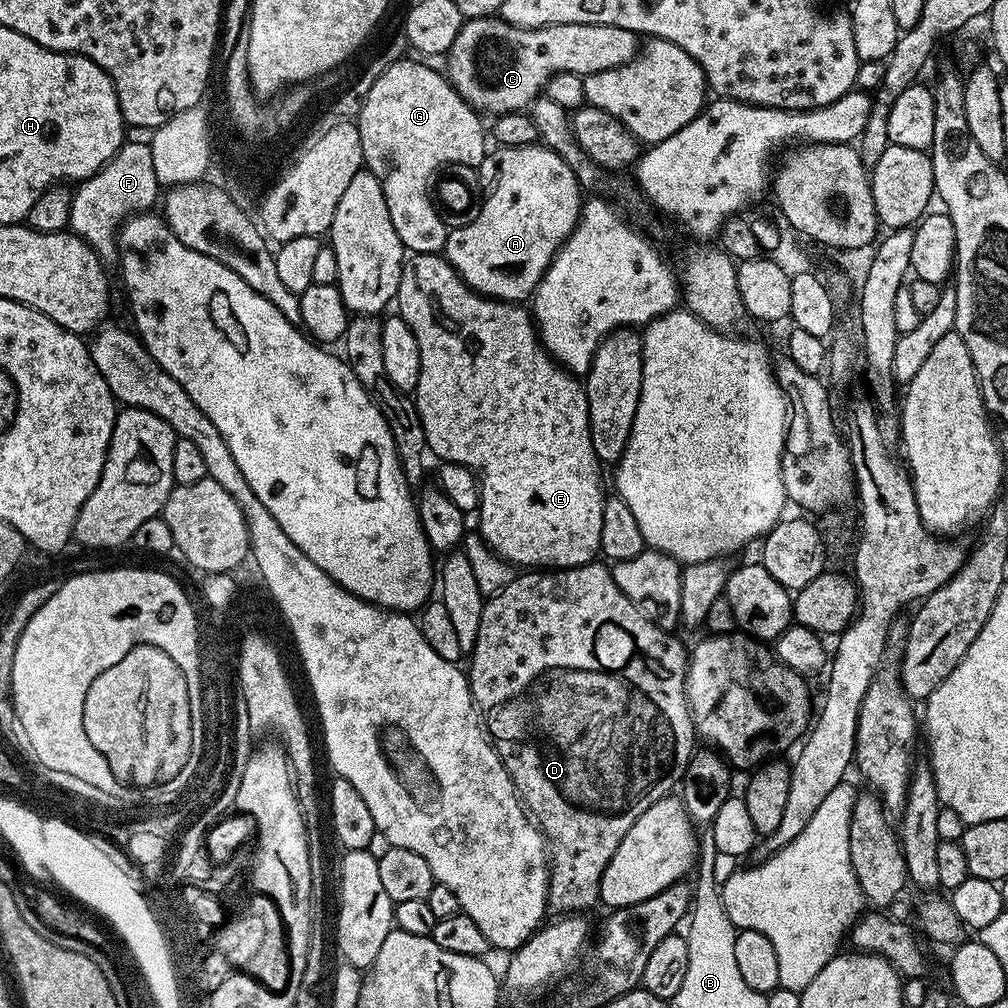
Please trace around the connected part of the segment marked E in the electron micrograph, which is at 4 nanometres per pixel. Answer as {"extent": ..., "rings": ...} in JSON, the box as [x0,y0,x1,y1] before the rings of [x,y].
{"extent":[395,252,606,570],"rings":[[[418,252],[409,255],[400,272],[400,285],[396,291],[395,307],[398,314],[414,330],[414,338],[418,338],[420,351],[420,373],[418,386],[414,393],[416,413],[420,416],[422,430],[426,434],[428,452],[437,456],[437,461],[450,464],[461,464],[476,473],[480,485],[480,526],[478,532],[484,543],[504,561],[512,566],[521,564],[524,570],[563,570],[593,563],[600,551],[602,538],[602,510],[606,499],[606,491],[600,485],[602,465],[594,454],[594,446],[590,442],[590,422],[588,421],[588,399],[584,393],[584,385],[567,368],[556,363],[540,343],[537,325],[527,307],[520,302],[494,300],[491,296],[482,296],[475,292],[463,278],[450,266],[443,255],[435,252]]]}

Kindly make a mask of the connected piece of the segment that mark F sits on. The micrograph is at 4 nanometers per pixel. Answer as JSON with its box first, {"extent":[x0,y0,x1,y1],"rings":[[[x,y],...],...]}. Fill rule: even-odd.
{"extent":[69,143,160,267],"rings":[[[150,143],[121,144],[115,156],[95,175],[81,181],[77,188],[72,195],[69,229],[91,245],[92,251],[105,267],[117,267],[122,255],[117,240],[120,224],[124,222],[126,215],[149,209],[146,207],[155,200],[160,191]]]}

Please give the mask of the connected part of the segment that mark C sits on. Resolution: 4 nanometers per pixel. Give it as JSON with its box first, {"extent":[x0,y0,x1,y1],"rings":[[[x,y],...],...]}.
{"extent":[446,15,638,113],"rings":[[[499,15],[464,20],[455,29],[446,49],[446,77],[457,94],[477,113],[518,112],[527,109],[535,96],[541,95],[550,77],[559,72],[577,72],[585,77],[592,72],[617,68],[638,51],[637,33],[605,24],[547,24],[541,28],[519,28],[501,20]]]}

